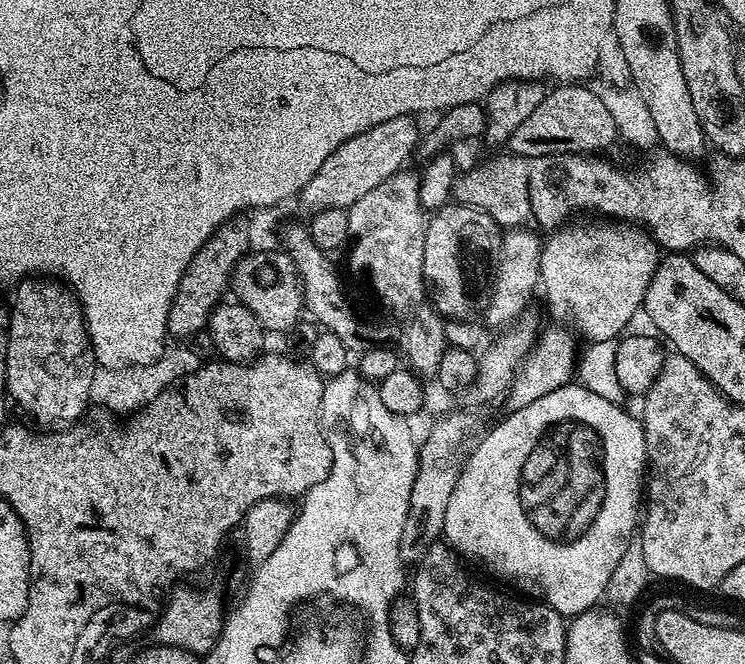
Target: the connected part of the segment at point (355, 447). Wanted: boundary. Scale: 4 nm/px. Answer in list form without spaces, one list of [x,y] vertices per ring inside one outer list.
[[[347,370],[336,376],[327,377],[322,402],[320,403],[320,430],[324,433],[326,442],[330,446],[332,465],[330,474],[318,486],[314,486],[299,501],[295,509],[292,525],[286,530],[285,537],[274,552],[268,558],[260,562],[263,568],[276,568],[276,600],[284,600],[284,592],[300,592],[300,597],[306,602],[308,584],[340,584],[340,576],[348,576],[348,584],[364,584],[364,592],[372,592],[372,600],[389,600],[394,604],[397,602],[400,591],[406,588],[406,565],[400,559],[400,539],[402,538],[402,526],[406,524],[406,514],[410,510],[410,494],[414,490],[414,478],[416,477],[416,466],[418,463],[418,440],[412,437],[412,428],[407,419],[398,414],[390,414],[386,410],[385,403],[380,397],[380,389],[375,383],[369,382],[360,375],[359,371]]]

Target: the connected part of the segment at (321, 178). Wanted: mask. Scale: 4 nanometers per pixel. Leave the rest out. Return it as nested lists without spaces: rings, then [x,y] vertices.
[[[412,116],[390,118],[390,122],[382,122],[338,146],[318,174],[306,182],[306,186],[298,194],[298,201],[308,214],[321,212],[324,208],[349,209],[352,204],[365,197],[370,190],[381,185],[386,178],[405,167],[408,159],[412,160],[416,146],[422,135],[422,128],[415,124]]]

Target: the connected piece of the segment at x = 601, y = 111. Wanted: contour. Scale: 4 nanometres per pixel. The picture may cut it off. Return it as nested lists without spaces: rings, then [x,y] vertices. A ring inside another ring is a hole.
[[[564,82],[559,86],[553,87],[556,88],[553,90],[545,91],[544,97],[542,98],[542,102],[538,102],[538,107],[535,108],[534,114],[530,114],[530,118],[526,118],[526,122],[522,122],[522,126],[518,126],[518,130],[514,130],[514,134],[512,135],[510,141],[510,152],[513,156],[565,156],[567,152],[570,154],[604,154],[608,147],[611,146],[612,143],[618,140],[618,133],[615,128],[614,120],[610,116],[608,110],[606,110],[605,104],[603,104],[602,99],[599,97],[599,91],[591,90],[580,82]]]

